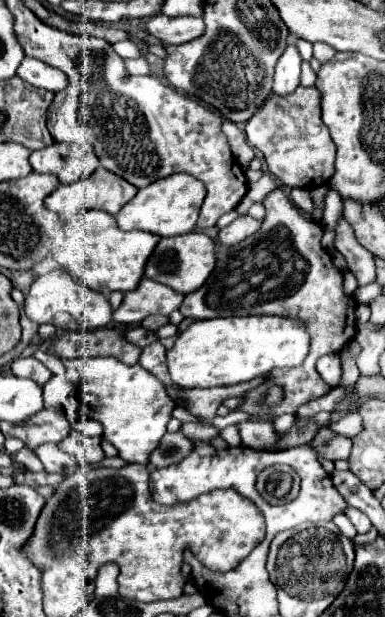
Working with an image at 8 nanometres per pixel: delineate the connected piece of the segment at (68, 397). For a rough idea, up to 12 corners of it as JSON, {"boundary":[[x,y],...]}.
{"boundary":[[67,360],[71,427],[95,418],[125,462],[149,464],[175,402],[139,364]]}

